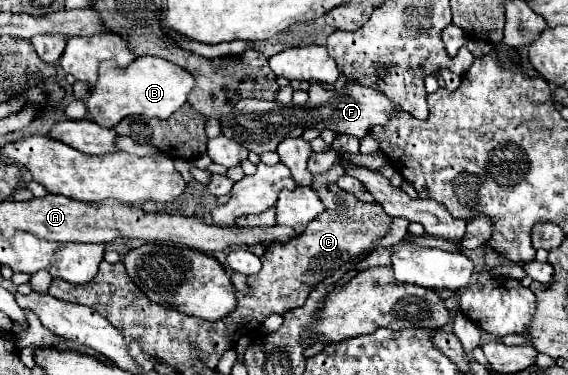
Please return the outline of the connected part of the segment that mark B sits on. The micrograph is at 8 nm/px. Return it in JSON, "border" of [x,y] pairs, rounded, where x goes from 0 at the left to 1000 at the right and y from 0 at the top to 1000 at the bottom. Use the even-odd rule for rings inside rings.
{"border":[[[276,149],[238,155],[238,165],[220,181],[202,176],[202,165],[178,165],[171,224],[164,229],[153,267],[153,299],[160,320],[181,341],[199,341],[217,315],[238,304],[290,320],[329,272],[329,251],[340,229],[343,213],[329,187]]]}

